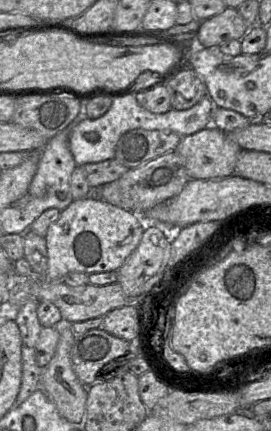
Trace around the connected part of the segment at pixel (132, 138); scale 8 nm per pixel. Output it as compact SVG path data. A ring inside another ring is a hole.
M133 129L118 140L114 159L128 169L137 168L161 155L173 152L182 138L170 131Z

